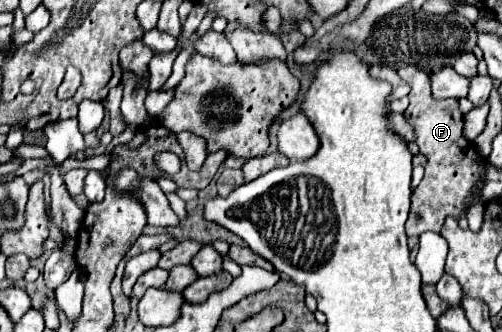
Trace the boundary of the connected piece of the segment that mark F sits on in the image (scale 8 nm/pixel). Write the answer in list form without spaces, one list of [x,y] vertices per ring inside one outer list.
[[[406,66],[398,70],[400,78],[412,86],[408,98],[410,106],[406,108],[404,116],[414,126],[416,132],[416,144],[420,148],[420,154],[428,158],[424,166],[424,178],[420,186],[412,194],[412,206],[410,216],[406,222],[406,234],[408,236],[420,236],[426,230],[438,232],[444,224],[446,216],[458,218],[462,212],[462,200],[468,192],[472,192],[472,186],[482,188],[484,182],[484,158],[474,150],[474,146],[462,136],[462,112],[458,110],[458,100],[436,100],[432,98],[428,74]]]

